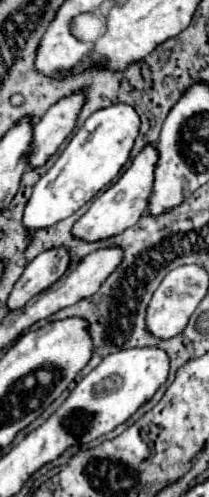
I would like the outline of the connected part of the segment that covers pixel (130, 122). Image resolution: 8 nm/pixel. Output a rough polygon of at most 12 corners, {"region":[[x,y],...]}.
{"region":[[118,103],[92,113],[24,207],[46,229],[120,173],[140,117]]}

